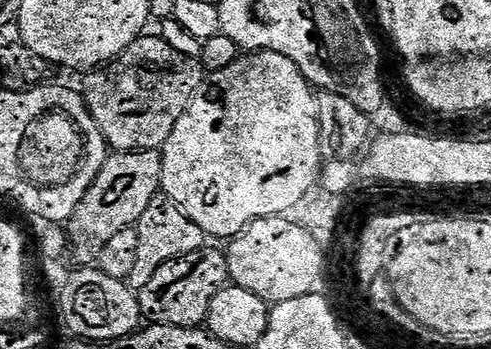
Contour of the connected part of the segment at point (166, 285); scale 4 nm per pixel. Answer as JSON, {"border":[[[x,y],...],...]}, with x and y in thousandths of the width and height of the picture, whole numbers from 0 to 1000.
{"border":[[[428,711],[334,754],[283,831],[281,874],[299,928],[405,940],[418,923],[432,857],[466,808],[458,722]]]}

